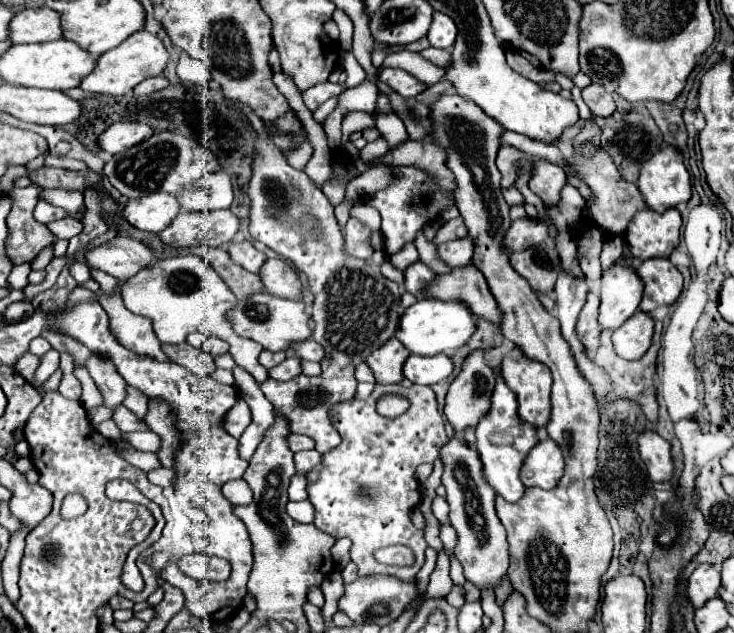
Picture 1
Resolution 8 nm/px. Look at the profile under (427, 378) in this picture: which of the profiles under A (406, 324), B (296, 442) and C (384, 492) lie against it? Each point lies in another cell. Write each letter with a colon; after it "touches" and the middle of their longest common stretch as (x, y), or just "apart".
A: touches (429, 355)
B: apart
C: touches (423, 385)

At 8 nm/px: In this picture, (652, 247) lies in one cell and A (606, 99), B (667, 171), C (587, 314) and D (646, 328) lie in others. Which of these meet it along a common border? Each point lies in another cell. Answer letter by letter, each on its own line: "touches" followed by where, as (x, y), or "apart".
A: apart
B: touches (661, 212)
C: apart
D: apart

